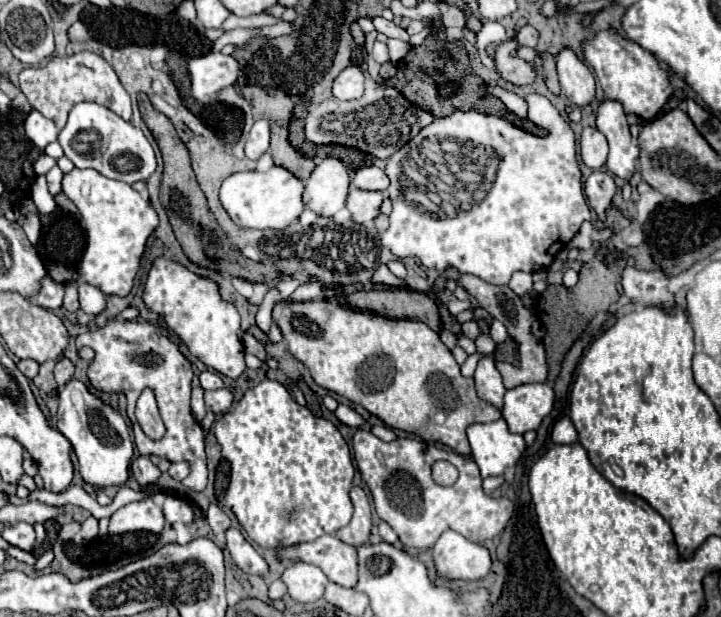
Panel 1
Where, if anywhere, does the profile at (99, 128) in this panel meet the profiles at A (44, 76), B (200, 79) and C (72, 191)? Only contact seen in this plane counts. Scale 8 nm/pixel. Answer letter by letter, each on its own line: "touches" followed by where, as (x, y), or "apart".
A: touches (99, 105)
B: apart
C: touches (103, 175)

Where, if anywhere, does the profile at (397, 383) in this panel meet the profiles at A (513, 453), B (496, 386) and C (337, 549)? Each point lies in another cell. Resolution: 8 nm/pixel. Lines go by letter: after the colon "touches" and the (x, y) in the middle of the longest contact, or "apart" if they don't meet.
A: touches (474, 423)
B: touches (483, 399)
C: apart

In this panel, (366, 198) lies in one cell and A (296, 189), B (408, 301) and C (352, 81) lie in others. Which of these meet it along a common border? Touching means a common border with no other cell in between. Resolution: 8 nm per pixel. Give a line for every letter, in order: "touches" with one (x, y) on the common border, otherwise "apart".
A: apart
B: apart
C: apart

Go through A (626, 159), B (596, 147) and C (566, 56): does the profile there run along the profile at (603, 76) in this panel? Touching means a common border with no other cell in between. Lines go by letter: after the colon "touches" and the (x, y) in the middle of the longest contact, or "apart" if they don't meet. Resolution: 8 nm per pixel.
A: touches (616, 101)
B: apart
C: touches (593, 73)

